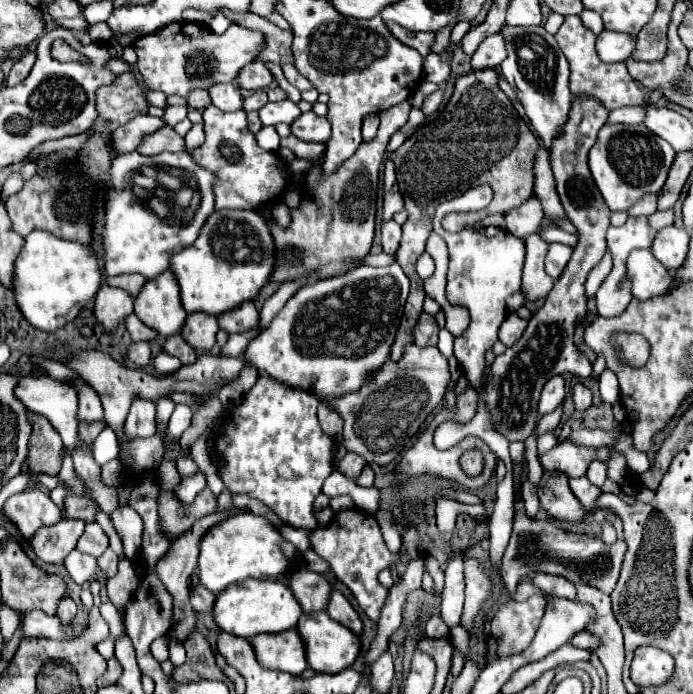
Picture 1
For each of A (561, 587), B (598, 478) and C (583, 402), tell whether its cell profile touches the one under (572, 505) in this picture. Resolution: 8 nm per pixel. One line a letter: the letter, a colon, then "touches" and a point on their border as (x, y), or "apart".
A: apart
B: apart
C: apart

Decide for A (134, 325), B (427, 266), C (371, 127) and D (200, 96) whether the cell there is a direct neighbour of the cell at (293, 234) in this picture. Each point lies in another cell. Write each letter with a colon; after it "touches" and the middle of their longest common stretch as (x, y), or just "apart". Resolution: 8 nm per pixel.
A: apart
B: apart
C: touches (376, 132)
D: apart

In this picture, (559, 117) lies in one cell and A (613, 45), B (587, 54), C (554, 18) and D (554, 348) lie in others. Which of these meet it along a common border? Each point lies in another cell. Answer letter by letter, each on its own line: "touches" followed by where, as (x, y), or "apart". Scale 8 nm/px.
A: apart
B: touches (567, 62)
C: touches (547, 30)
D: touches (563, 128)

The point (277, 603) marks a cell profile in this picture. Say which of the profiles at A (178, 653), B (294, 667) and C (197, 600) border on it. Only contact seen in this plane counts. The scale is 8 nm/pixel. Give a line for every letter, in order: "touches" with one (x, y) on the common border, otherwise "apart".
A: apart
B: touches (272, 633)
C: touches (213, 604)

